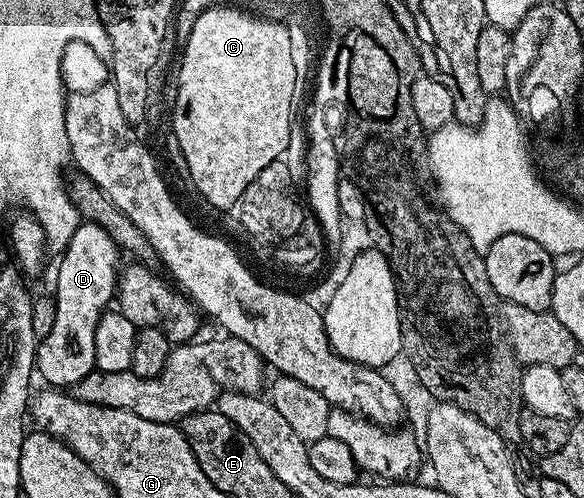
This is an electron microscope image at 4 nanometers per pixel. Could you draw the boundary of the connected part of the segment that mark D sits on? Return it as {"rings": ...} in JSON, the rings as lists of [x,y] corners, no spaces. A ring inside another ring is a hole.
{"rings":[[[82,221],[60,255],[55,291],[55,324],[46,338],[39,342],[35,359],[36,373],[40,377],[42,374],[50,387],[64,387],[64,382],[76,384],[94,373],[97,364],[95,332],[102,314],[115,298],[119,273],[117,254],[119,247],[103,227]]]}

